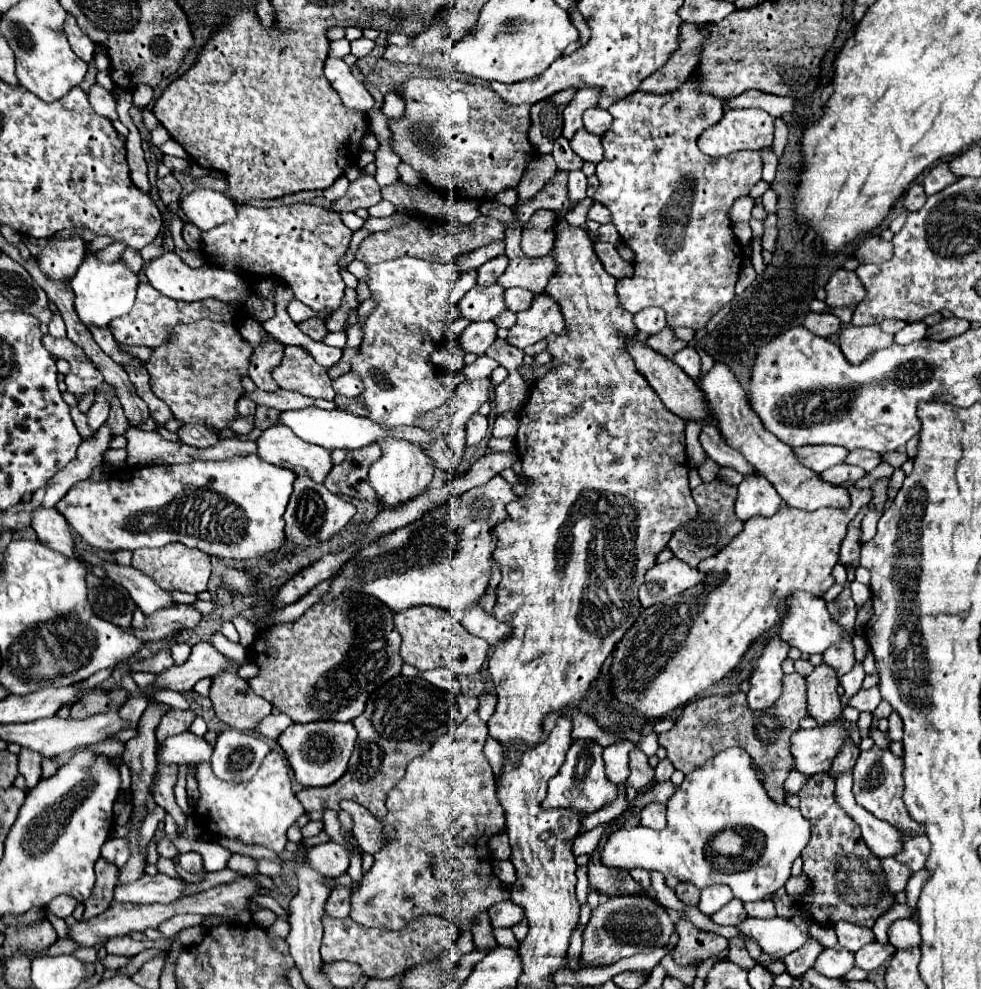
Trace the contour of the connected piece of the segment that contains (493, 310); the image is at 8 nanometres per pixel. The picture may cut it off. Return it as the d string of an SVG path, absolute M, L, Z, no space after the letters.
M498 284L492 286L474 286L470 292L464 294L460 300L462 316L478 322L478 320L494 320L498 314L506 310L504 302L504 288Z

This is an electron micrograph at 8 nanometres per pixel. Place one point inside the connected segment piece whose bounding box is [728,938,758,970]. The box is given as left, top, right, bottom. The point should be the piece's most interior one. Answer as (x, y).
(739, 955)

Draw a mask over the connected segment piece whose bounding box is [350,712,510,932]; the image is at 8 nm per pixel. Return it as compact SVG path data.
M472 712L452 732L434 742L428 752L408 764L404 778L386 798L388 814L378 820L384 830L384 846L374 854L374 866L352 892L352 920L364 926L400 930L420 914L438 914L456 922L456 928L464 932L470 930L470 922L478 912L510 898L510 890L494 876L488 854L488 840L506 830L506 818L496 800L492 766L484 756L486 736L488 726Z

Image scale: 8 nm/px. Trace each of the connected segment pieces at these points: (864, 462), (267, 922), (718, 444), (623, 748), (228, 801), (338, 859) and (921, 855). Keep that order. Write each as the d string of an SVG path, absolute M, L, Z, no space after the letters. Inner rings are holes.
M866 448L852 450L848 454L848 464L856 464L856 466L864 468L866 472L870 472L872 468L876 468L880 462L882 462L882 456L876 454L876 452L872 452L872 450L866 450Z
M262 908L262 910L254 912L254 914L252 914L252 918L254 918L254 922L260 922L260 926L272 926L272 922L276 920L276 914L274 914L272 910Z
M704 424L702 432L700 432L700 444L706 450L706 454L720 466L730 466L734 470L738 470L740 474L748 476L752 466L744 460L744 456L734 450L732 446L726 444L720 428L716 424Z
M620 740L612 746L606 746L602 758L606 762L606 776L610 782L620 784L628 778L628 752L634 748L632 742Z
M272 750L264 758L258 774L242 784L232 784L216 778L210 762L198 764L196 778L200 788L200 800L194 806L194 816L198 824L202 824L210 832L220 832L226 838L242 840L244 844L262 844L276 854L284 852L284 846L288 842L286 830L296 822L298 816L304 814L302 804L292 792L290 770L284 756Z
M326 842L312 846L308 850L306 862L312 862L314 870L320 870L326 878L338 878L342 876L350 866L350 852L336 842Z
M902 834L902 852L898 852L894 858L900 864L906 864L912 872L918 872L924 868L924 862L928 858L928 850L930 850L930 842L926 838L926 834Z

